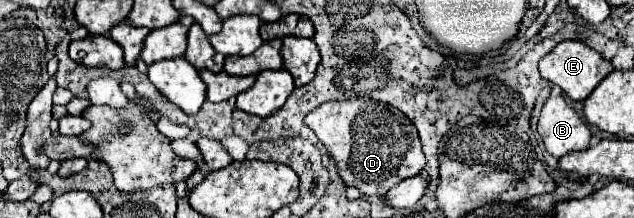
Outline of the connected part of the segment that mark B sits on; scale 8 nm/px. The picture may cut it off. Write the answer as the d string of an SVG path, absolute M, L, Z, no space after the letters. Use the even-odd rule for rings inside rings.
M550 96L538 120L538 134L554 158L574 150L586 150L592 138L588 124L572 110L562 96Z

